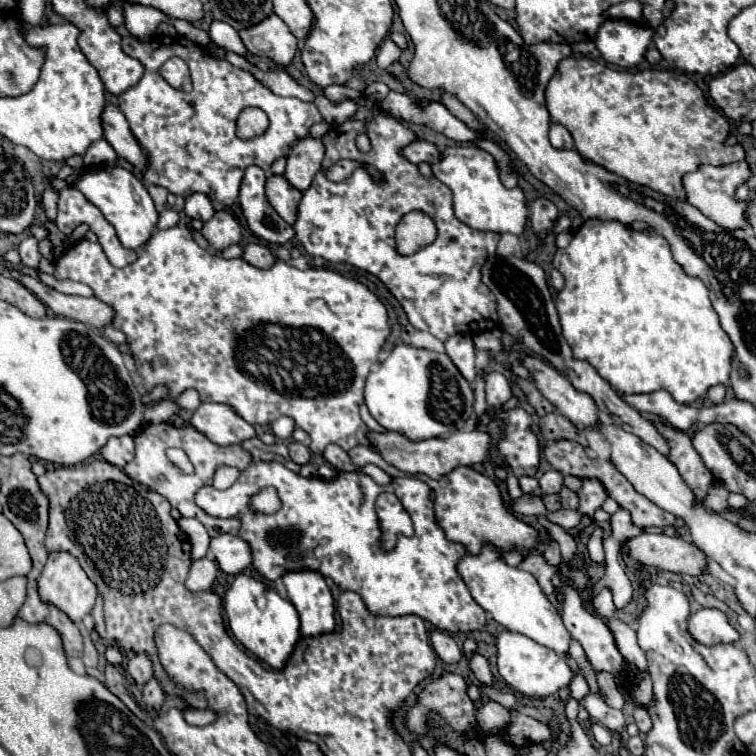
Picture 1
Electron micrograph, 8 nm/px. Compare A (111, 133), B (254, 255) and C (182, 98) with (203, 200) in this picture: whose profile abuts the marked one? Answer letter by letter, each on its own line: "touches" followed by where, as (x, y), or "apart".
A: apart
B: apart
C: touches (204, 193)

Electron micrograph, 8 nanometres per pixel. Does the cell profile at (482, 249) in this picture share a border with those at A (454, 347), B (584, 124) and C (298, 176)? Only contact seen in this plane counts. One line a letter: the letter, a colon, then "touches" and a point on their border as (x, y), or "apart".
A: touches (458, 334)
B: apart
C: touches (324, 152)

